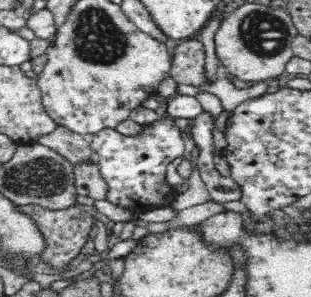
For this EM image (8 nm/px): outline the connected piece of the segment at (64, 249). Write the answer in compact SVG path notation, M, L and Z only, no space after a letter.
M18 205L18 209L26 213L26 215L30 215L30 217L36 221L38 229L40 229L44 237L46 237L46 250L40 254L40 257L61 271L66 269L66 264L68 264L70 260L80 252L84 244L88 242L89 232L94 226L94 217L76 206L70 206L64 210L50 210L38 205Z

